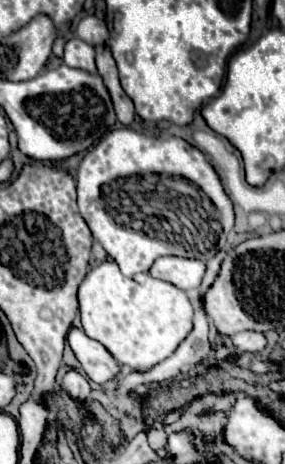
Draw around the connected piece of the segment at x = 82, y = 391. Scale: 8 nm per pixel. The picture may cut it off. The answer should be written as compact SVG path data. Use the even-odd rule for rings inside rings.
M67 371L65 377L63 377L63 385L61 385L73 399L79 399L79 401L85 401L89 399L89 393L91 393L91 387L87 383L87 379L77 373L77 371Z

